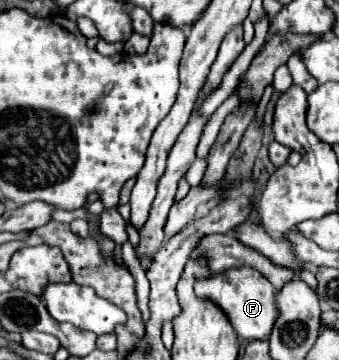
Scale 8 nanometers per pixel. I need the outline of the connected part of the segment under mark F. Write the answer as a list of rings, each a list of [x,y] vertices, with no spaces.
[[[233,267],[223,273],[213,273],[211,277],[197,279],[195,283],[195,295],[199,299],[209,299],[225,311],[229,323],[233,325],[239,339],[265,339],[273,323],[277,319],[277,307],[275,307],[275,289],[273,285],[253,267]]]

